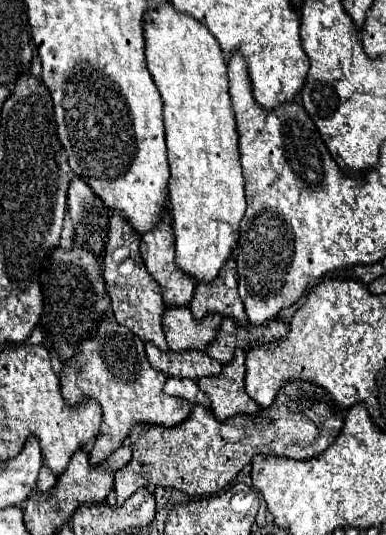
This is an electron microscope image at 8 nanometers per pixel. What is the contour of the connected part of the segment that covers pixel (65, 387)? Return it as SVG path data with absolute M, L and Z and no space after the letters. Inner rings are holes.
M109 309L105 321L99 323L93 337L81 345L81 355L71 359L61 375L61 391L67 405L73 407L85 399L95 399L103 409L101 433L89 453L91 467L101 465L115 449L119 449L135 425L149 423L159 427L177 427L189 417L191 405L183 399L171 399L165 395L165 381L167 377L149 365L145 343L127 327L121 327Z

